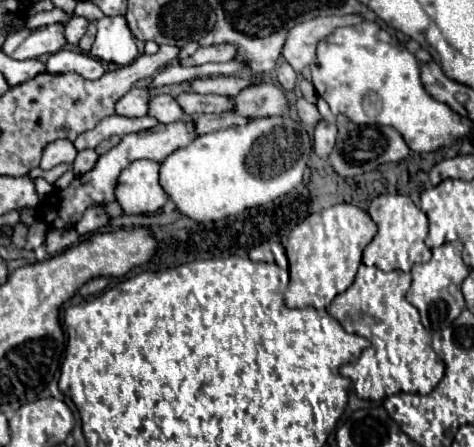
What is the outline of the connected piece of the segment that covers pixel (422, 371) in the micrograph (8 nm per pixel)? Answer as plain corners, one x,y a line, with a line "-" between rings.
360,265
354,283
329,306
329,314
340,321
346,331
364,335
370,341
370,346
356,361
340,367
340,375
351,379
360,399
383,400
398,392
426,395
444,377
445,365
432,348
432,331
424,329
418,309
406,301
410,283
410,273
384,273
378,267

